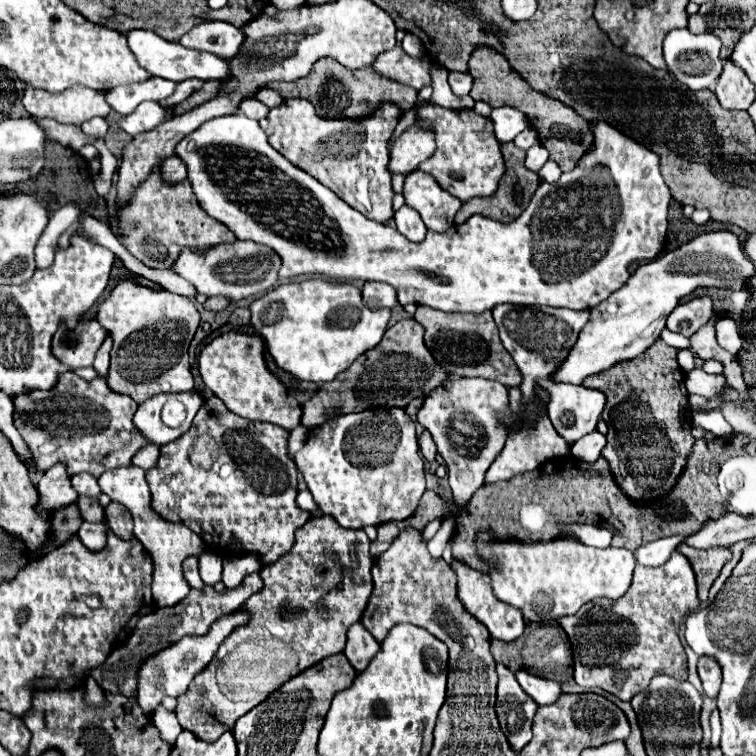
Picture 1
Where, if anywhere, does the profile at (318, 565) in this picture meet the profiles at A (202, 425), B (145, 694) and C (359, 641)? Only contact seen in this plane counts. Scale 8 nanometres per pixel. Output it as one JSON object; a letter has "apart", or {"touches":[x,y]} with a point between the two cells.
{"A":{"touches":[292,546]},"B":{"touches":[247,623]},"C":{"touches":[346,635]}}

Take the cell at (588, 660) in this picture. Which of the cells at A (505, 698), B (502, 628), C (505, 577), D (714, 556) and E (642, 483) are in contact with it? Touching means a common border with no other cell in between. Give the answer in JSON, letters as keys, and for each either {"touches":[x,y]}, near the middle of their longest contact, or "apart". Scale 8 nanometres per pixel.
{"A":"apart","B":"apart","C":{"touches":[629,585]},"D":{"touches":[694,574]},"E":"apart"}

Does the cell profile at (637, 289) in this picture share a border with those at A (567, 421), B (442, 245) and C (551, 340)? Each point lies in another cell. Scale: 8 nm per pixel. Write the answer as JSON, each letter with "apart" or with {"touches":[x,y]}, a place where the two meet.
{"A":{"touches":[565,383]},"B":{"touches":[613,291]},"C":{"touches":[572,346]}}

